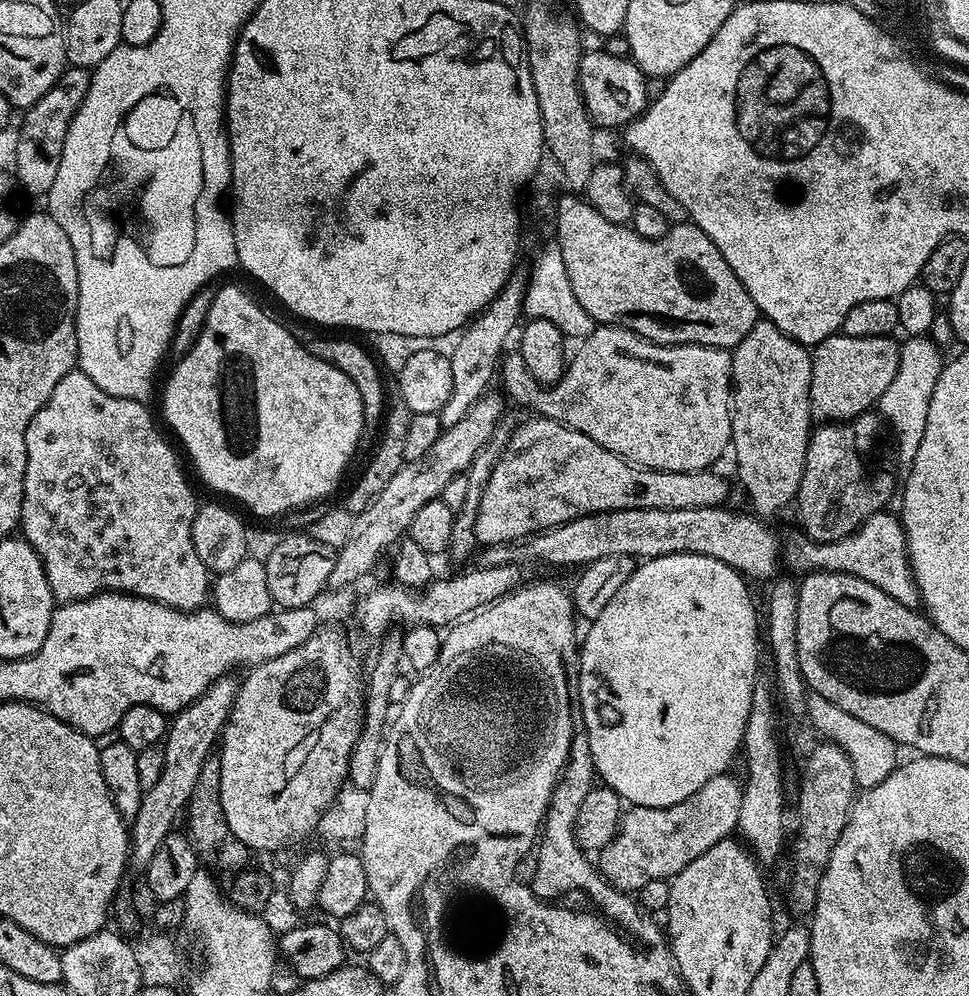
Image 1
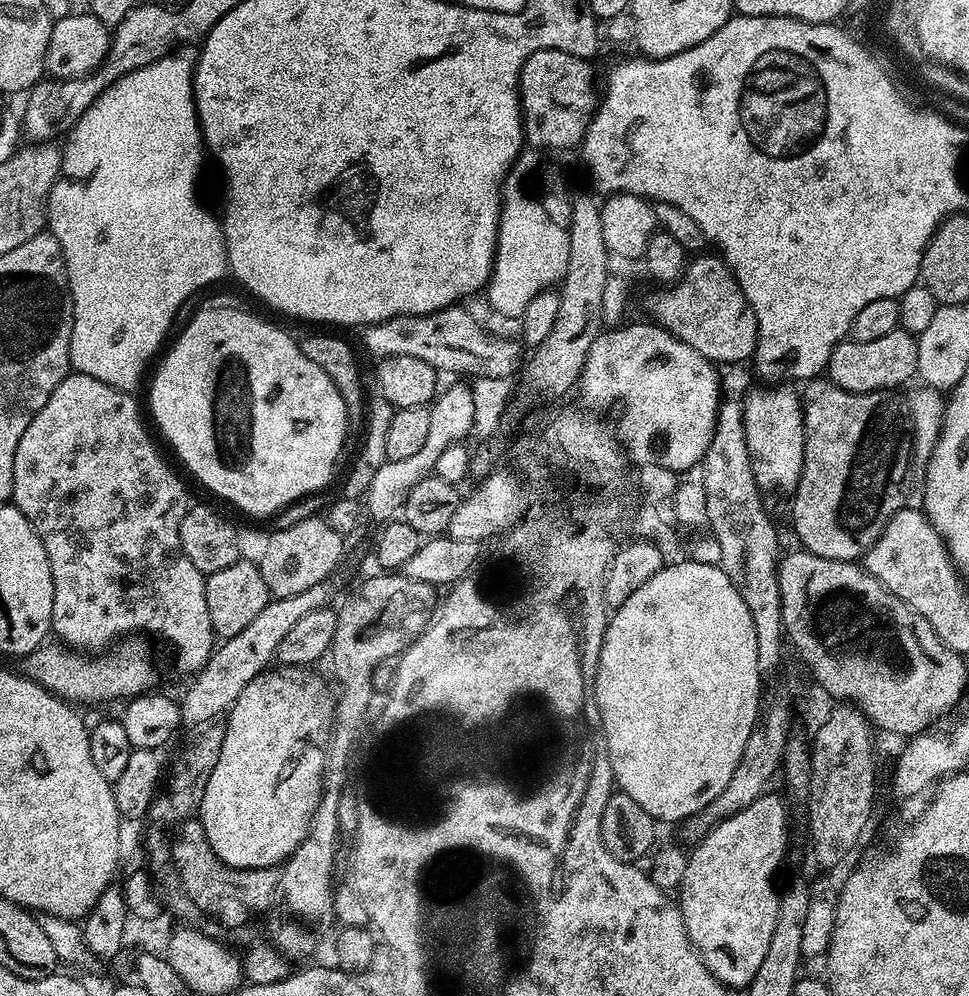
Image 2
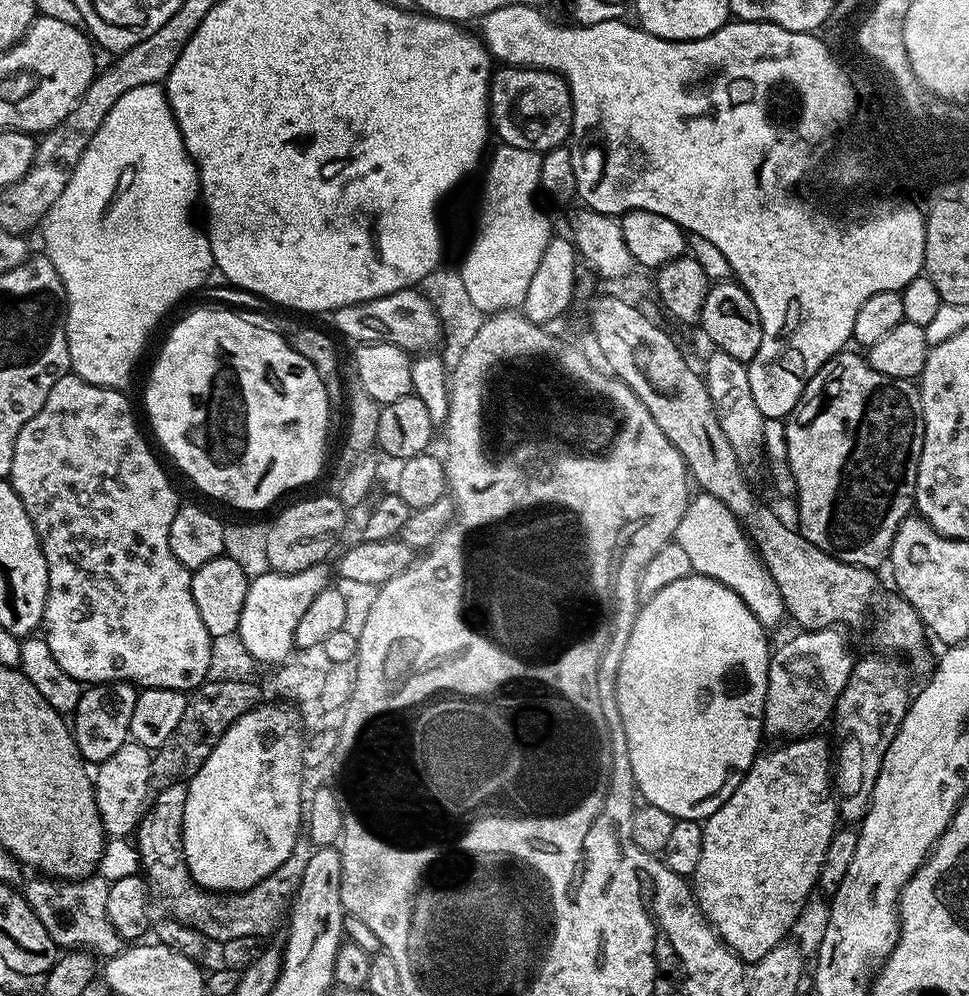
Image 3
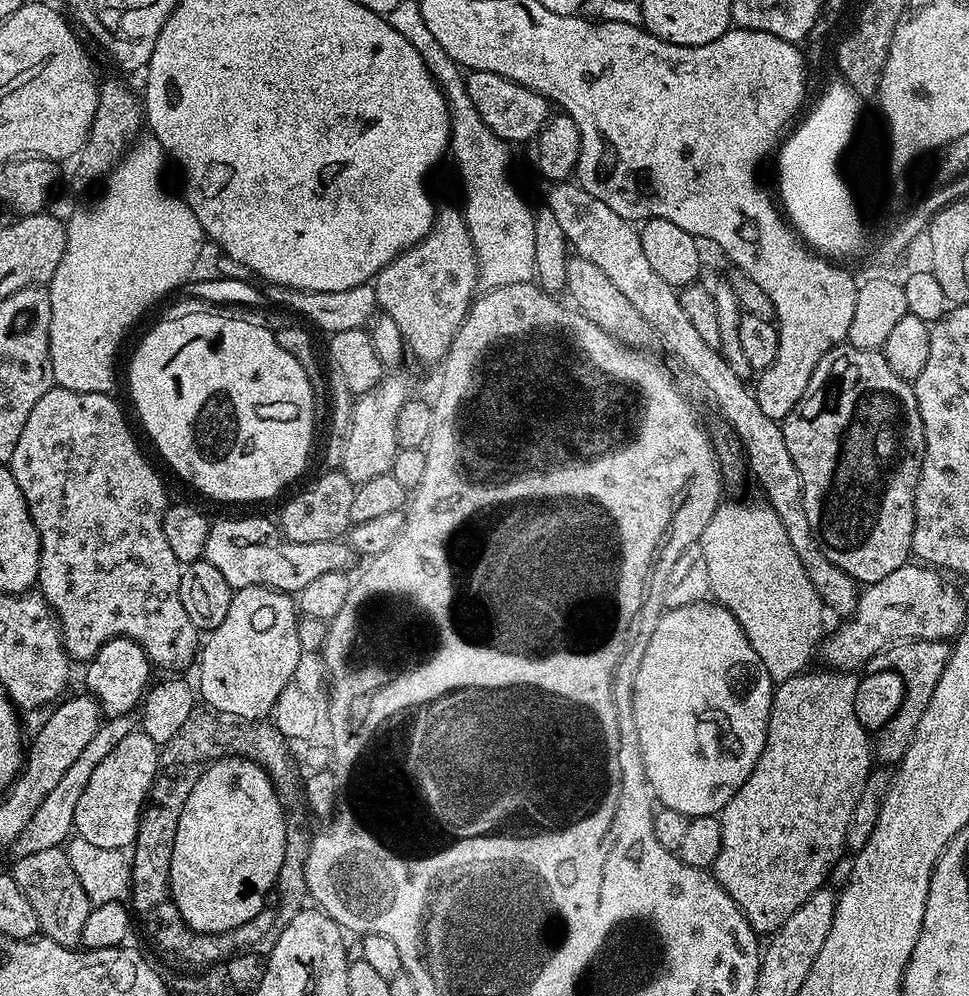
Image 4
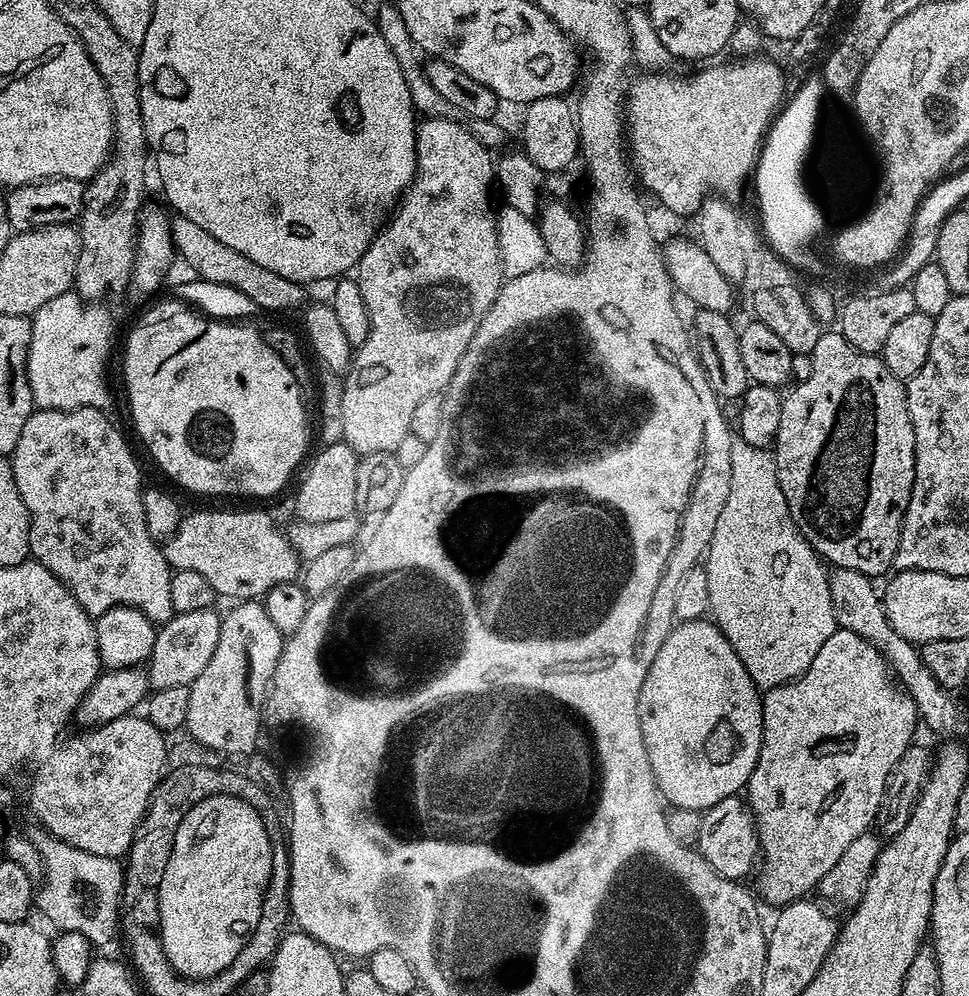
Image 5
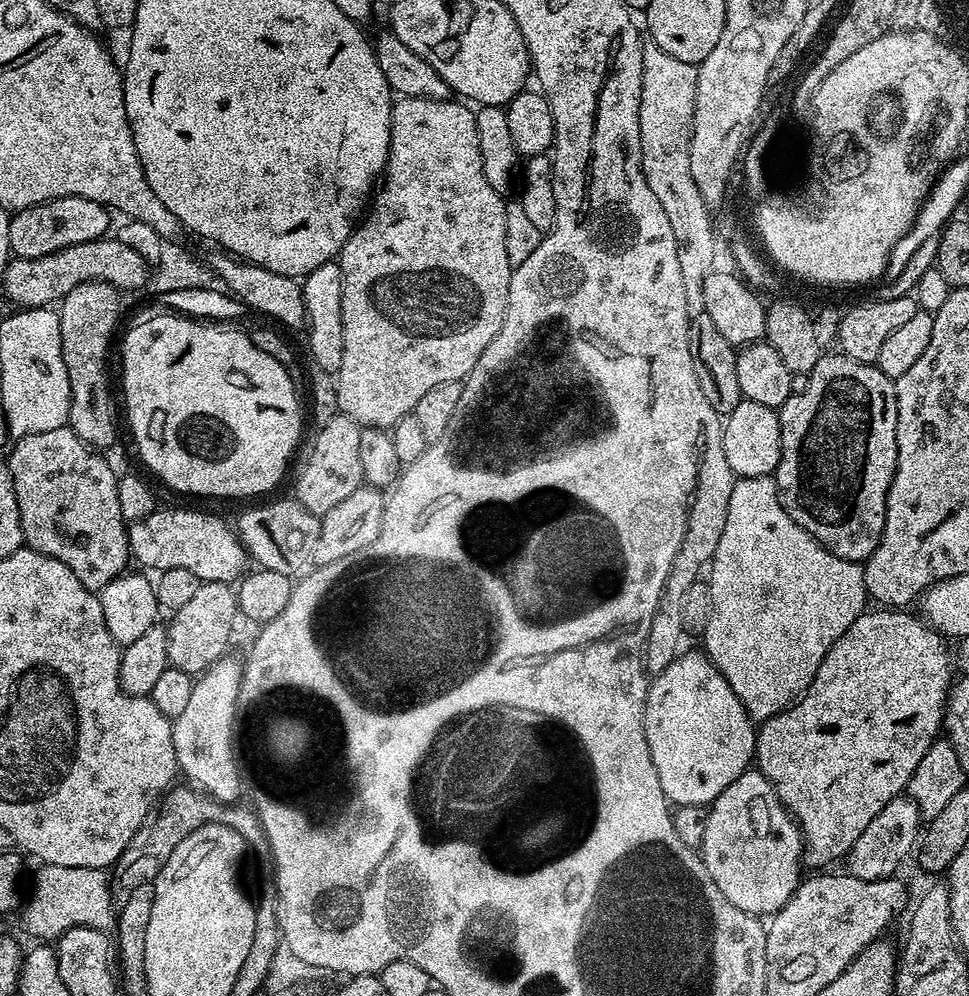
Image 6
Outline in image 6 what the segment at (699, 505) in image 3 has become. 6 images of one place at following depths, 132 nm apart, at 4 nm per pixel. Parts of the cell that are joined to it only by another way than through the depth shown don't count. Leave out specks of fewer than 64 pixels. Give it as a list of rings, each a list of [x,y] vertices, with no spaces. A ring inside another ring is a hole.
[[[742,476],[737,479],[734,491],[730,493],[730,514],[726,514],[726,530],[722,530],[722,539],[718,541],[718,550],[714,550],[707,576],[706,583],[712,599],[712,613],[710,622],[702,633],[703,651],[712,661],[712,665],[724,675],[730,690],[734,690],[734,694],[738,696],[742,706],[756,722],[769,720],[771,716],[778,714],[783,708],[787,708],[789,704],[803,696],[804,691],[810,686],[818,666],[822,666],[822,658],[826,658],[830,646],[834,646],[834,642],[838,642],[838,638],[842,638],[842,634],[846,634],[846,630],[850,630],[853,622],[866,611],[867,604],[864,603],[869,603],[870,600],[864,585],[863,563],[838,558],[833,552],[822,547],[809,532],[802,530],[802,526],[798,526],[794,518],[790,518],[790,514],[786,514],[786,510],[780,505],[780,495],[776,492],[776,482],[772,476],[763,476],[762,478]]]

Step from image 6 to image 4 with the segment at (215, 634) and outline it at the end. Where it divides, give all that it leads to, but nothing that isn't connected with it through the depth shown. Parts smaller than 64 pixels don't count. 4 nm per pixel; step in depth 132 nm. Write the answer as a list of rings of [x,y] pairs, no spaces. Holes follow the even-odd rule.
[[[136,710],[121,716],[113,716],[101,723],[98,734],[94,734],[94,738],[90,738],[90,742],[82,750],[82,754],[78,754],[78,758],[70,766],[70,770],[66,770],[66,774],[62,774],[62,782],[58,782],[50,794],[43,799],[42,806],[34,812],[34,817],[30,818],[25,829],[11,844],[8,852],[14,860],[36,854],[41,850],[61,847],[71,837],[75,829],[74,811],[77,810],[82,791],[86,790],[86,782],[90,782],[90,774],[94,774],[98,762],[102,762],[102,758],[106,758],[106,754],[110,754],[110,750],[114,750],[114,746],[118,746],[118,742],[122,742],[122,738],[126,738],[139,728],[140,714]]]

